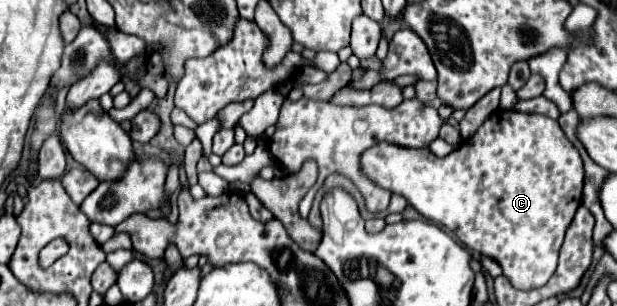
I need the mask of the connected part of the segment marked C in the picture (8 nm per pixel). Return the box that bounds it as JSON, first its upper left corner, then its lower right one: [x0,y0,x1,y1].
[361,109,583,289]

